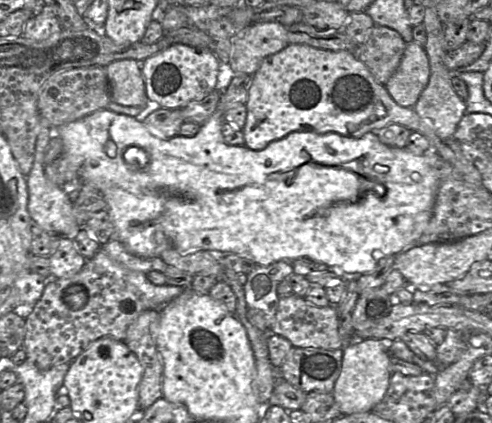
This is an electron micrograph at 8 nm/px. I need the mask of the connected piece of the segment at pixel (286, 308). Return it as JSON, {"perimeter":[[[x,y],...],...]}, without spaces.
{"perimeter":[[[291,294],[279,299],[270,334],[285,338],[296,348],[343,349],[347,342],[339,334],[338,321],[336,306],[316,307],[304,298]]]}

